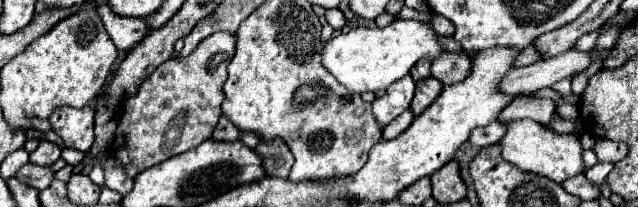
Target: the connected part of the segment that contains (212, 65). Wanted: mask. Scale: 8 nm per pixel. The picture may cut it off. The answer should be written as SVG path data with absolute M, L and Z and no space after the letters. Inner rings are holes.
M214 33L206 37L190 57L172 57L154 69L154 73L142 81L138 93L124 101L110 155L114 155L130 179L212 137L222 115L222 87L234 49L236 37L232 33Z

